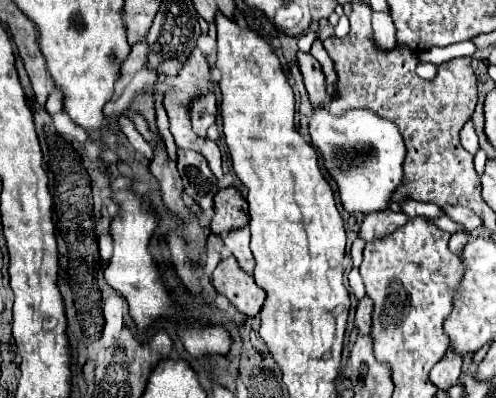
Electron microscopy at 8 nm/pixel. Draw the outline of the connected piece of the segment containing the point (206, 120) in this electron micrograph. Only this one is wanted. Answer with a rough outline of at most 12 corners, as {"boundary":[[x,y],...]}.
{"boundary":[[214,94],[190,102],[190,122],[196,136],[216,122]]}

